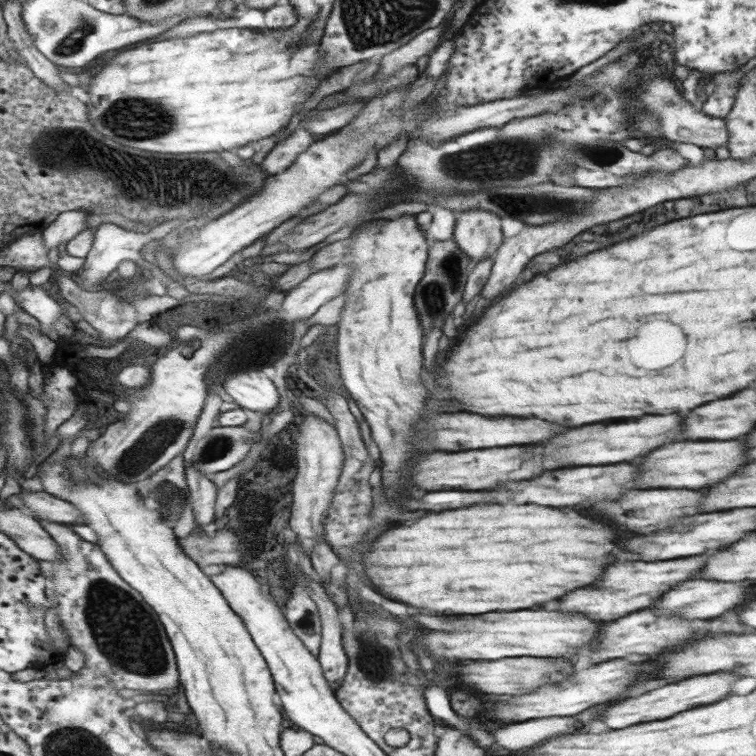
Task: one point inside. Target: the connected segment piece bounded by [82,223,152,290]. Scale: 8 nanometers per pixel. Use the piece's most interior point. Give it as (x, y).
(113, 244)

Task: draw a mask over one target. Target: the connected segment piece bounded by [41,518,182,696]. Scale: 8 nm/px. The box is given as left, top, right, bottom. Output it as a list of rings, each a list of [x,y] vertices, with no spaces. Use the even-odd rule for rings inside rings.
[[[44,518],[41,521],[58,542],[65,556],[65,560],[57,563],[56,573],[54,573],[54,579],[50,579],[50,585],[59,592],[59,616],[62,626],[70,636],[71,645],[78,646],[80,652],[86,654],[86,667],[102,668],[101,671],[106,672],[106,676],[118,682],[123,690],[126,686],[134,690],[144,690],[141,694],[149,694],[149,692],[170,694],[170,696],[178,694],[182,686],[178,655],[174,652],[169,632],[156,609],[145,600],[145,596],[137,588],[122,578],[100,545],[84,540],[78,535],[76,526],[52,522]]]

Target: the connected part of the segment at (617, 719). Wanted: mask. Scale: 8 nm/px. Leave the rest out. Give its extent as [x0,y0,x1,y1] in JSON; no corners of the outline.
[602,674,740,728]

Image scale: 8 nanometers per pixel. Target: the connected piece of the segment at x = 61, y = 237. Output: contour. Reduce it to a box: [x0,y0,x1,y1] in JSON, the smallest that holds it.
[44,210,89,248]

